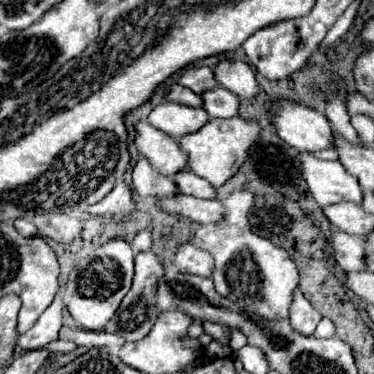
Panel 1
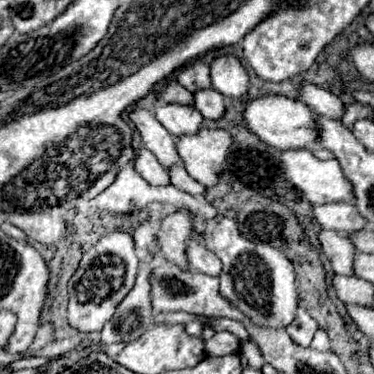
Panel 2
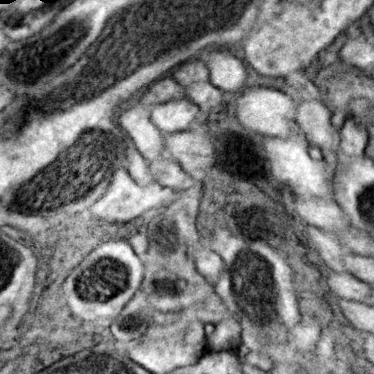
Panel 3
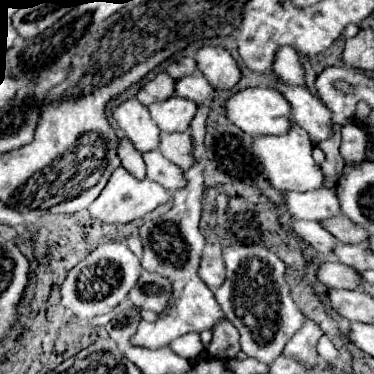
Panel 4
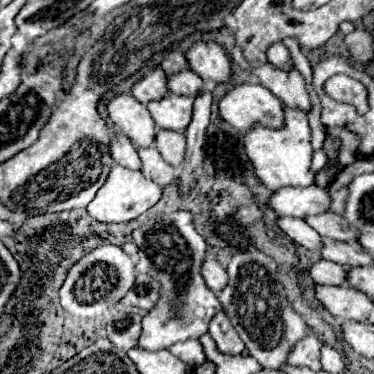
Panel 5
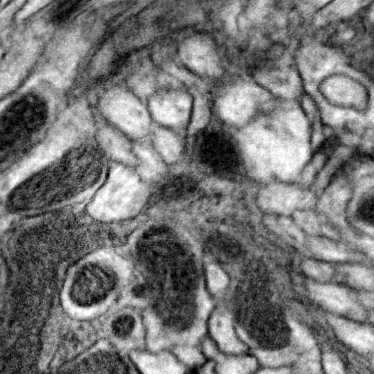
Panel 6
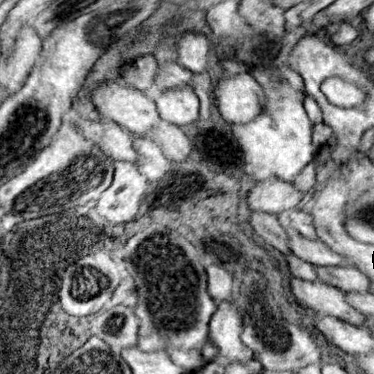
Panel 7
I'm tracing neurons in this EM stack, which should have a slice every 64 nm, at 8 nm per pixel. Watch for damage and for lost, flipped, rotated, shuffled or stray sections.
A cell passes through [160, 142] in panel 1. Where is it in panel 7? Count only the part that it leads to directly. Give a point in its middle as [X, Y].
[130, 107]

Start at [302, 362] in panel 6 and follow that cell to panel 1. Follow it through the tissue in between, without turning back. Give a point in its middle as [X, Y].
[303, 319]

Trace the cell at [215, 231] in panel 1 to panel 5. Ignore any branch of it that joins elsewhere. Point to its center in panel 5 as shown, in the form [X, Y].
[257, 304]

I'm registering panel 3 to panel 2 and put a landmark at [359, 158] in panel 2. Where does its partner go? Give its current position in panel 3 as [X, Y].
[348, 158]

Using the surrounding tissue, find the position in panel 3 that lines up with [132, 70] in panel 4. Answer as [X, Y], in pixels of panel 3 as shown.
[134, 71]

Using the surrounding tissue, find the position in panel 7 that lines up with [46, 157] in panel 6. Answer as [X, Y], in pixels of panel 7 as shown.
[51, 162]

